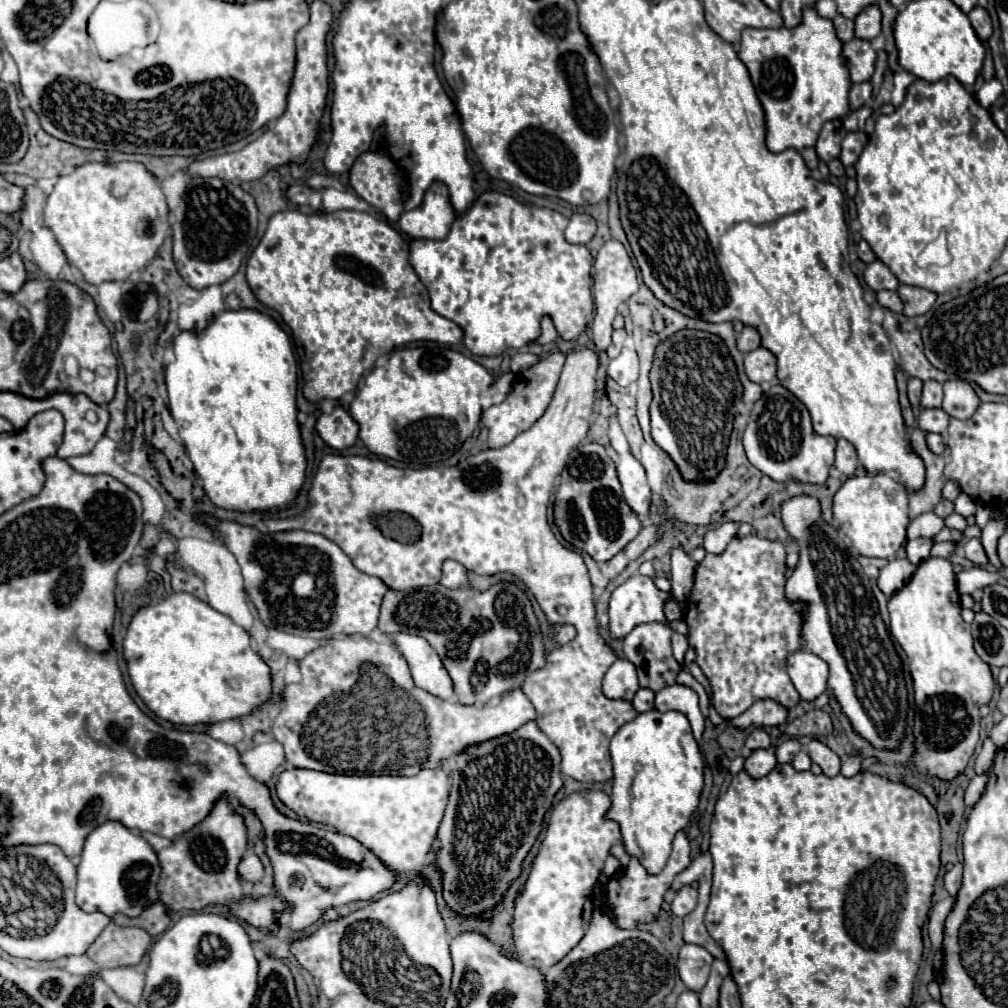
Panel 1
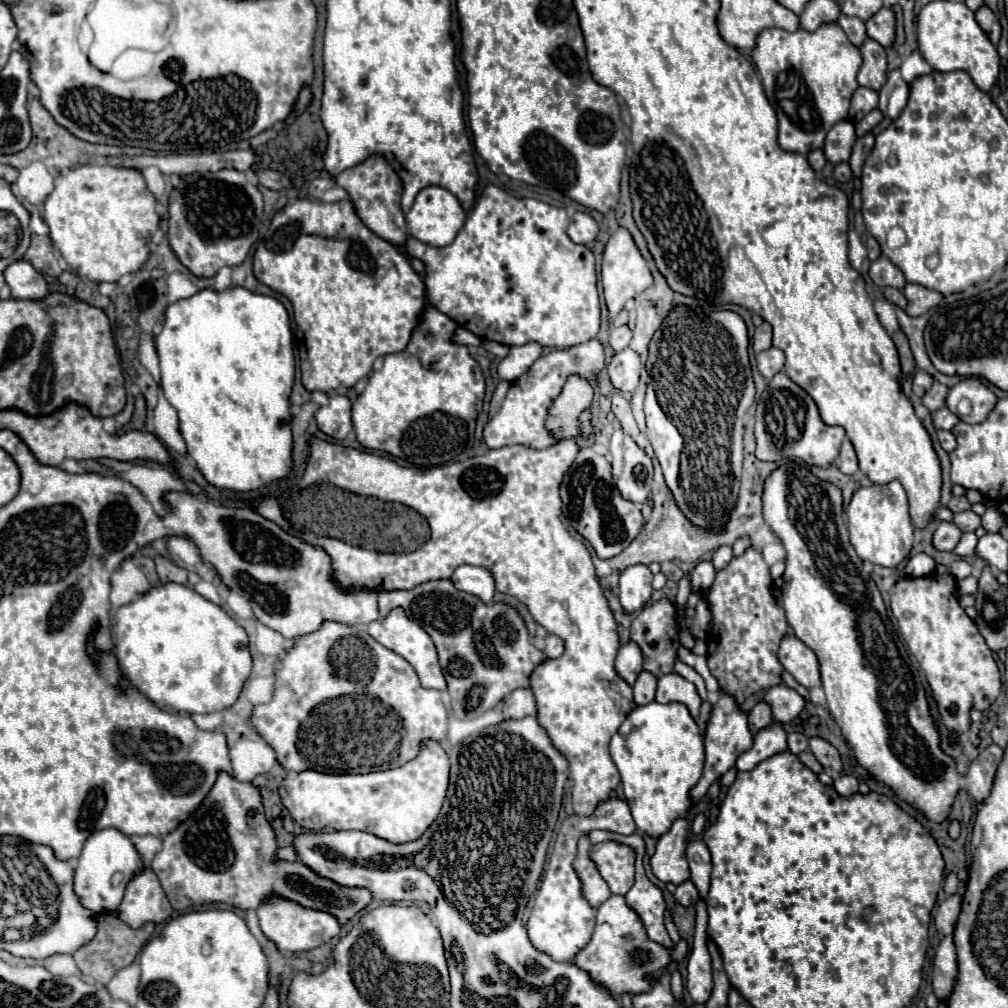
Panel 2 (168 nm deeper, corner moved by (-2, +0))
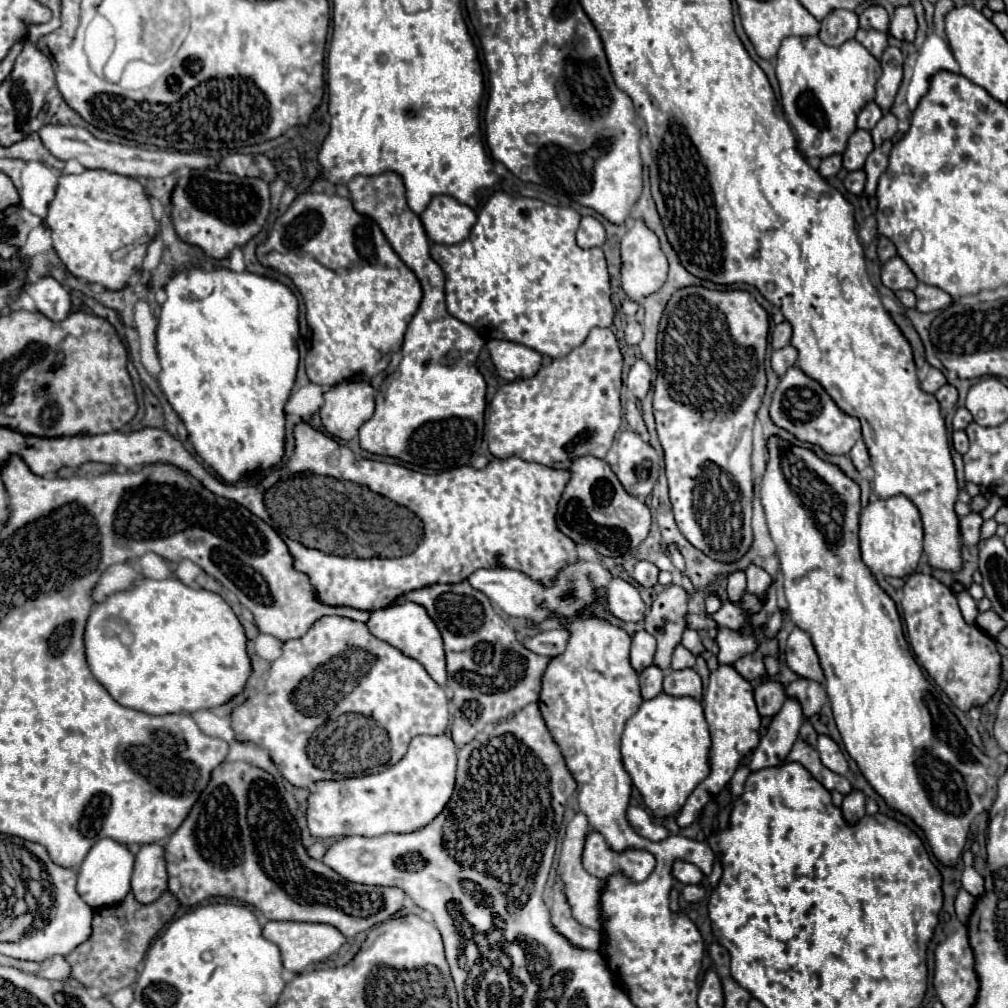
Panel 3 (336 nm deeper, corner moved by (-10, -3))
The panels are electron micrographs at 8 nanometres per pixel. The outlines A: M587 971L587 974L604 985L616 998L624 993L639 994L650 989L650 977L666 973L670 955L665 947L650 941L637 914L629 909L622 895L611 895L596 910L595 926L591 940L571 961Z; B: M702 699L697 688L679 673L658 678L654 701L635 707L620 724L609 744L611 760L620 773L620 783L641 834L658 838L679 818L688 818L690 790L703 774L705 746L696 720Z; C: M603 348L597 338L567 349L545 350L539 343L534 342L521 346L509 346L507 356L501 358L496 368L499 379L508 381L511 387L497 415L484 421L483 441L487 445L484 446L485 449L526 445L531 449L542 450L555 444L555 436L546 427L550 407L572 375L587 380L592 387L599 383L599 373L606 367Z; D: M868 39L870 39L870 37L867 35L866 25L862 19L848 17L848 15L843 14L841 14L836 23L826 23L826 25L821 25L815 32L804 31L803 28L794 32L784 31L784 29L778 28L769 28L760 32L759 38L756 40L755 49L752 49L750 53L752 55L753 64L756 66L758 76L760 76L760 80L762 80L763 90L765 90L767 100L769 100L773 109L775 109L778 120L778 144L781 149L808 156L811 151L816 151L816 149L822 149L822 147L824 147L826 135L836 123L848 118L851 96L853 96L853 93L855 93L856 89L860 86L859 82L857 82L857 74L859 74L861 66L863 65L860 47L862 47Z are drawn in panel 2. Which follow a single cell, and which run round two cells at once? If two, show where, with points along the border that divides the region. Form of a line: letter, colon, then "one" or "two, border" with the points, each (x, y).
A: one
B: two, border (654, 700), (661, 703), (682, 702), (696, 719)
C: two, border (546, 350), (523, 374), (511, 383)
D: two, border (837, 22), (844, 34), (859, 48)

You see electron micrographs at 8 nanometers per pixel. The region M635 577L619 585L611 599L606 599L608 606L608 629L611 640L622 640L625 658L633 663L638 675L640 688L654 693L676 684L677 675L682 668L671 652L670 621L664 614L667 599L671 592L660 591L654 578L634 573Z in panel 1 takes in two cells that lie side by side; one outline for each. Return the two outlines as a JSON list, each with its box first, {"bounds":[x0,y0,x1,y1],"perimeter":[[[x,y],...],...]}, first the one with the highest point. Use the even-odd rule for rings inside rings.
[{"bounds":[606,573,672,640],"perimeter":[[[634,573],[635,577],[627,579],[623,585],[619,585],[611,599],[606,599],[608,606],[608,629],[611,640],[622,640],[634,627],[643,623],[664,623],[669,626],[670,621],[664,614],[664,606],[667,599],[672,597],[671,592],[660,591],[656,587],[654,578]]]},{"bounds":[622,623,682,693],"perimeter":[[[643,623],[634,627],[622,639],[622,651],[624,651],[625,658],[635,667],[640,688],[657,693],[665,687],[676,684],[677,675],[682,668],[671,652],[671,633],[671,627],[664,623]]]}]

